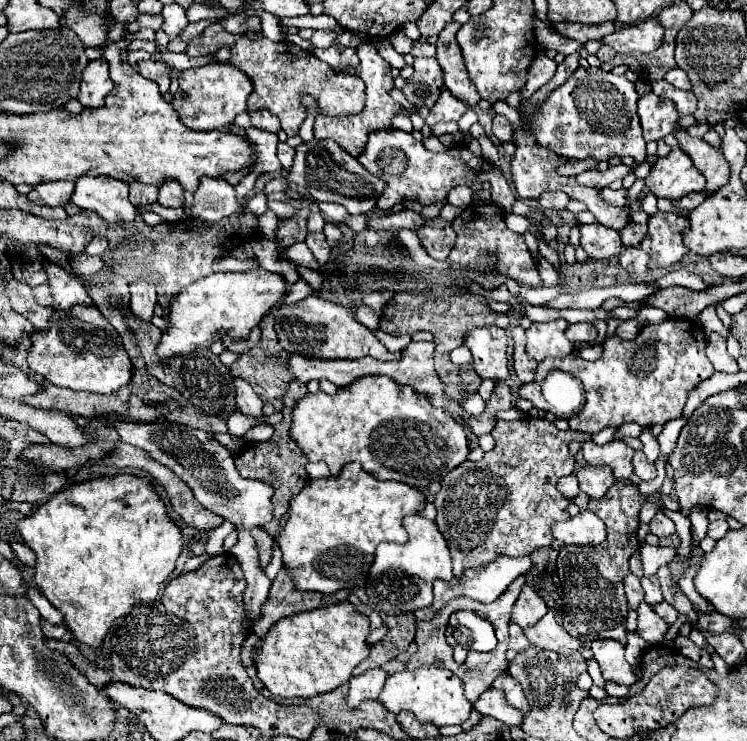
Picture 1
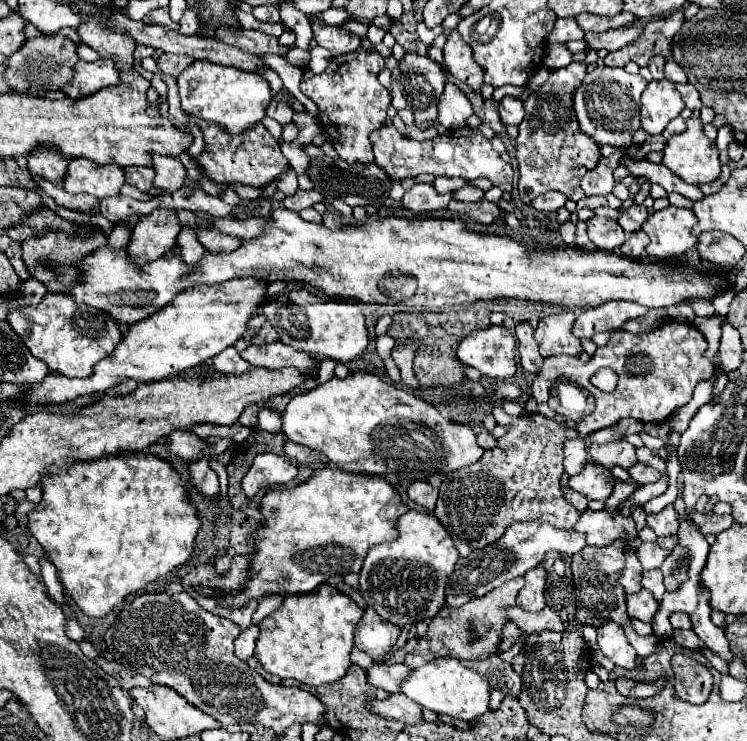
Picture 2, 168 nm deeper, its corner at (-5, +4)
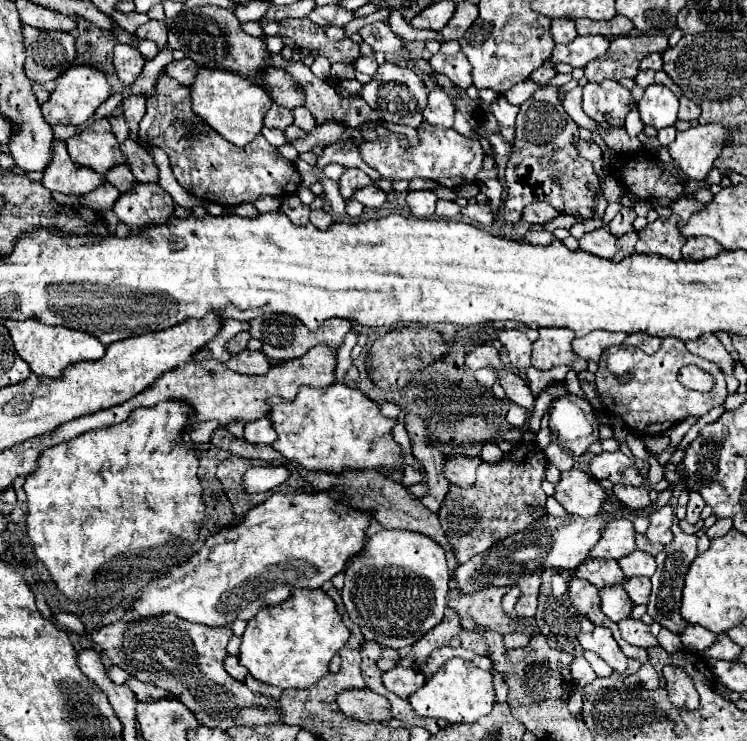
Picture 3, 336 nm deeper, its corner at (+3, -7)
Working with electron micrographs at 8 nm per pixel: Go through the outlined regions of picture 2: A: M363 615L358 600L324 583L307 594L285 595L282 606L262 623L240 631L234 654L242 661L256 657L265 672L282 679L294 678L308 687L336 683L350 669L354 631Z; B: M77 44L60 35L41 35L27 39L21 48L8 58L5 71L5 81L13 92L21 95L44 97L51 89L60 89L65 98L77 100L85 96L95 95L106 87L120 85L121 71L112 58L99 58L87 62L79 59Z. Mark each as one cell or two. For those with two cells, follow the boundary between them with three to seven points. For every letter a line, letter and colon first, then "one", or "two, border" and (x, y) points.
A: two, border (259, 624), (258, 634), (254, 642), (254, 656)
B: two, border (78, 58), (71, 77), (59, 88)

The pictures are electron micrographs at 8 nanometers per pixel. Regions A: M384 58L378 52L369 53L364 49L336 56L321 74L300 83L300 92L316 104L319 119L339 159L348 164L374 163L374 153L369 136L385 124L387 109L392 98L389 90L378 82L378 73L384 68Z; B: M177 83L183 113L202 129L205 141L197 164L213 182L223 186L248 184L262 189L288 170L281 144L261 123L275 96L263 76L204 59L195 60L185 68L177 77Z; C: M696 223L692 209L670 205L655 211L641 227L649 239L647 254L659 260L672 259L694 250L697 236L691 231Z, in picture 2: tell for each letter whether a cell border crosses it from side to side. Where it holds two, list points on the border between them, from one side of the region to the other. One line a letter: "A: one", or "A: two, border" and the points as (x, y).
A: one
B: two, border (187, 115), (216, 123), (233, 134), (242, 133), (260, 123)
C: one

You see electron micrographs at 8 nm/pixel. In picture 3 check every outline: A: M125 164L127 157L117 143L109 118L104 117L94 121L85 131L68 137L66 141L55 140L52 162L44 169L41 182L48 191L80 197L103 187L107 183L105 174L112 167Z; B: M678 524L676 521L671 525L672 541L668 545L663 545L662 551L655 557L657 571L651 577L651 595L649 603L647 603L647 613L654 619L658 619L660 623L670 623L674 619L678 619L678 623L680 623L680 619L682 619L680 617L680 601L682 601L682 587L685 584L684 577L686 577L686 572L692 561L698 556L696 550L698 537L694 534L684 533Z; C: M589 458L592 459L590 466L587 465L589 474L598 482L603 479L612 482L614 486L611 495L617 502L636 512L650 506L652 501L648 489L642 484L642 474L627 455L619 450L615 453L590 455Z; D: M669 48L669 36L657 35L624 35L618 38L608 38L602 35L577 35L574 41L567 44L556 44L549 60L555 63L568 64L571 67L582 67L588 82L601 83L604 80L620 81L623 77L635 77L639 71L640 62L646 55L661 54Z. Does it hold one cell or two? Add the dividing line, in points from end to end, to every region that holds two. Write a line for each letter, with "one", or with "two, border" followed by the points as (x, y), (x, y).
A: two, border (63, 141), (67, 153), (73, 160), (85, 166), (90, 166), (104, 175)
B: one
C: two, border (614, 484), (628, 484), (642, 485)
D: two, border (611, 38), (606, 53), (601, 57), (595, 58), (583, 68)

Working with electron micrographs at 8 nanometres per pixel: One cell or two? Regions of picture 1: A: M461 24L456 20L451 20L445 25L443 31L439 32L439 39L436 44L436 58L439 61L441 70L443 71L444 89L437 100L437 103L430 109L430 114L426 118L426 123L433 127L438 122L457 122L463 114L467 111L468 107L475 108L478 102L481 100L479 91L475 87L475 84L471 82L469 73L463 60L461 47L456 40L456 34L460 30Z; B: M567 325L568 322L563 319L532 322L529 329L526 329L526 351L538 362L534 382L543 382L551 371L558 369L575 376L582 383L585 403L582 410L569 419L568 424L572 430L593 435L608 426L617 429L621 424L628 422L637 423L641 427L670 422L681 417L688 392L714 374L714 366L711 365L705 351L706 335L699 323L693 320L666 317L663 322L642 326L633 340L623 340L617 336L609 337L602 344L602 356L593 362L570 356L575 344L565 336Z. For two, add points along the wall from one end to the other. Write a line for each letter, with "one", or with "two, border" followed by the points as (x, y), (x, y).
A: two, border (444, 89), (448, 89), (468, 106)
B: two, border (569, 355), (547, 356), (538, 362)

